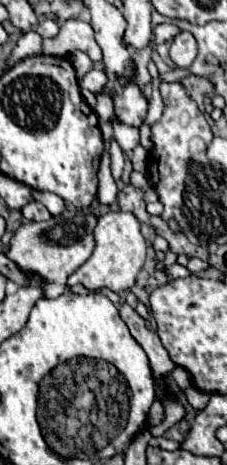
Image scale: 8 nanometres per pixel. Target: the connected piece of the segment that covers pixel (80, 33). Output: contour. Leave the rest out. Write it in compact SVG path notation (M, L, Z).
M67 20L59 34L51 40L43 40L43 54L49 56L65 56L73 50L81 50L89 54L93 62L101 62L101 48L93 38L93 28L81 20Z

